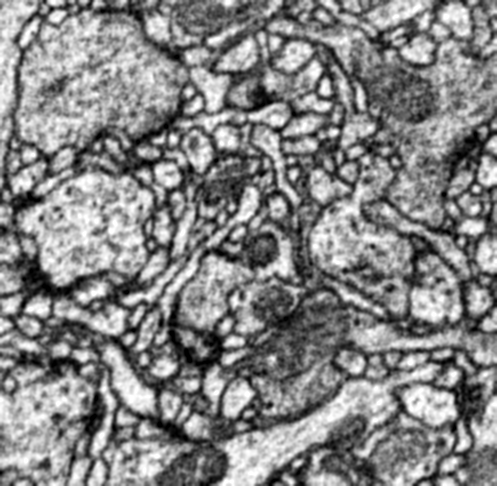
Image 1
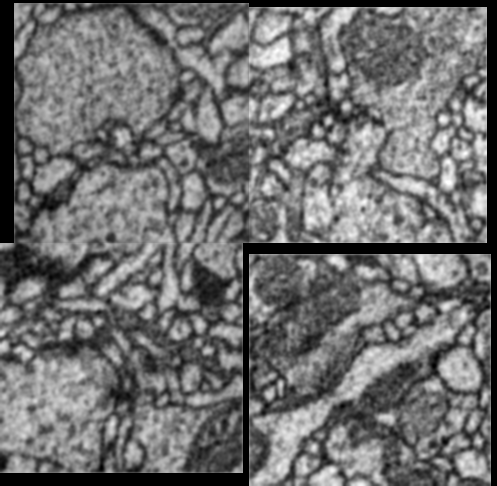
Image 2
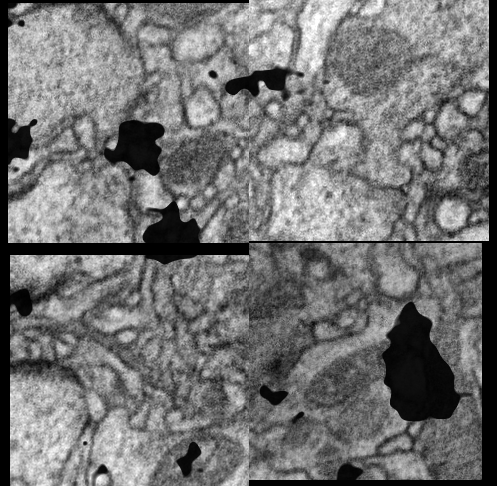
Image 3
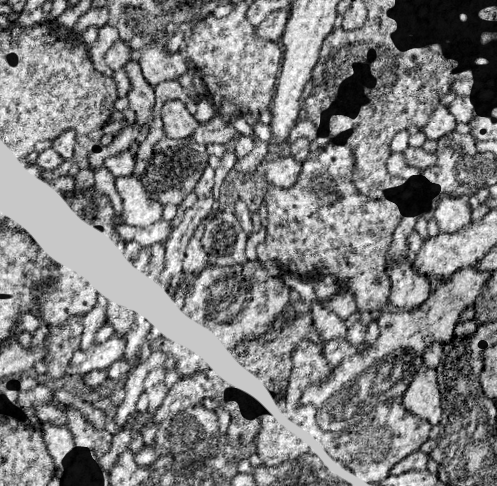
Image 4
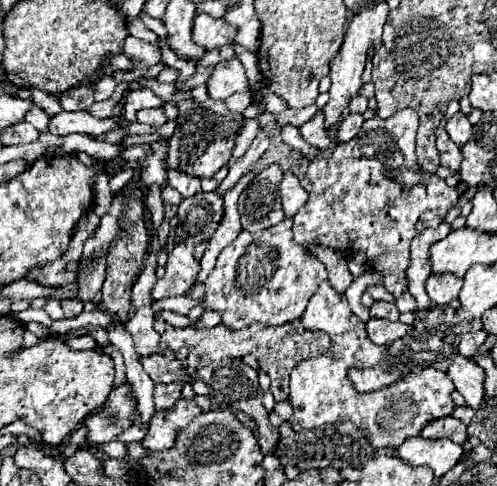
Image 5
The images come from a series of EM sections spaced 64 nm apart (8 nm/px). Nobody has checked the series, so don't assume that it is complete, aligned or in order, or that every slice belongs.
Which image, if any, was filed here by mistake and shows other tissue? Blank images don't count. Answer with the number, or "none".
none

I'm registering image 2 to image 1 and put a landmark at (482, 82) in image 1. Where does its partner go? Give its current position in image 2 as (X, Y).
(457, 30)

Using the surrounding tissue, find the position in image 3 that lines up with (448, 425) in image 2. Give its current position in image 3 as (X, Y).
(391, 425)

